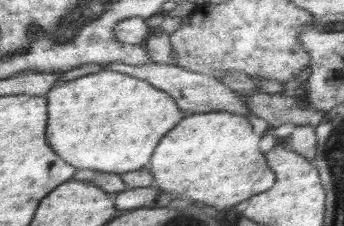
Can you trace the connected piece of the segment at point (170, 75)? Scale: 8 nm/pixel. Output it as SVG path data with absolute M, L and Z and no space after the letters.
M118 61L102 63L101 66L108 70L122 72L140 80L148 81L152 86L167 92L168 95L176 101L178 108L186 114L224 111L248 118L252 117L245 102L237 95L238 93L228 88L228 86L224 85L224 83L220 82L217 78L188 71L182 69L182 67L178 67L178 65L148 63L148 65L134 66Z

